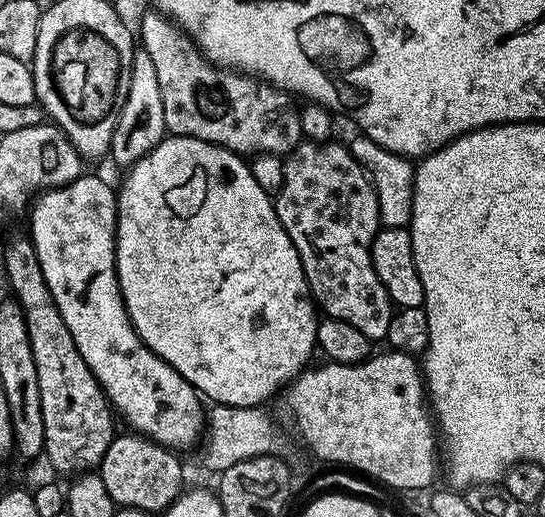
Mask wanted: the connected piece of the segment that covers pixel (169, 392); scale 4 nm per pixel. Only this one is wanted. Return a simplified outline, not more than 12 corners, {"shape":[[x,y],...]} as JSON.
{"shape":[[41,191],[28,237],[84,364],[133,433],[175,452],[203,399],[122,299],[118,195]]}

